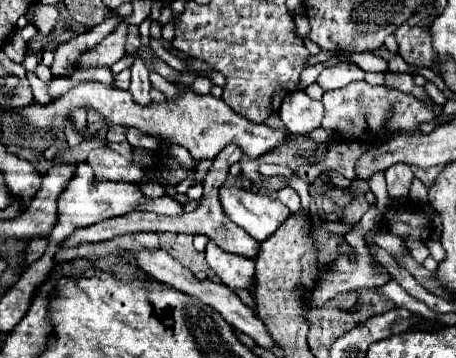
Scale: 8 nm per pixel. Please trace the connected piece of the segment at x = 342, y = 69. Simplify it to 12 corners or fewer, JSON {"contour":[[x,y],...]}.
{"contour":[[350,62],[328,66],[316,78],[322,90],[364,80],[364,70]]}

